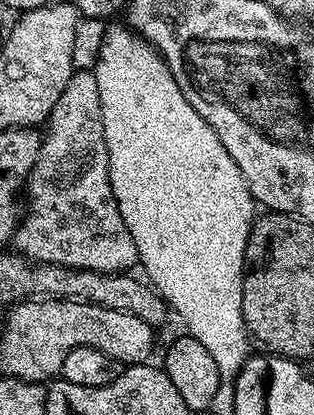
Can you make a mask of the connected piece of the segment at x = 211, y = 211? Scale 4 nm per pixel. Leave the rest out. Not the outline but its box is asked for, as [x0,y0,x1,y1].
[93,24,257,383]

